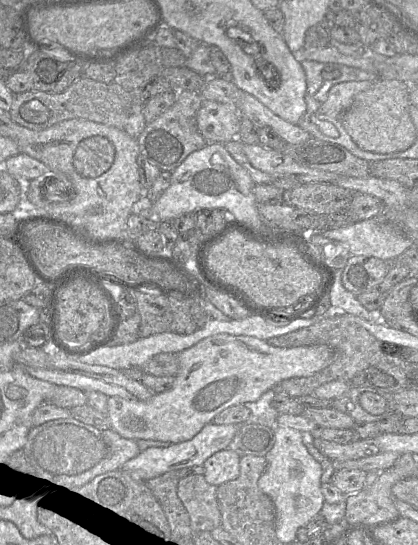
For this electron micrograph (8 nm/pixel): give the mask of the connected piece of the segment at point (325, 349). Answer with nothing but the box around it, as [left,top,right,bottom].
[109,335,332,441]

